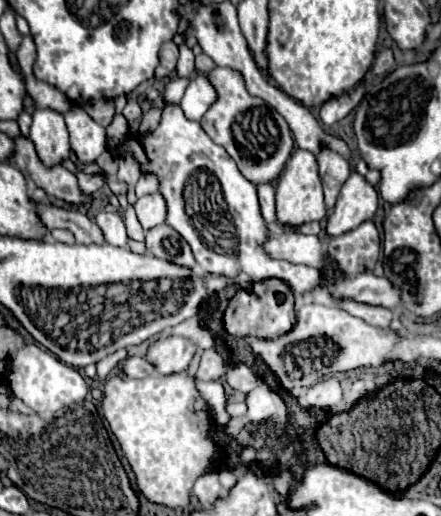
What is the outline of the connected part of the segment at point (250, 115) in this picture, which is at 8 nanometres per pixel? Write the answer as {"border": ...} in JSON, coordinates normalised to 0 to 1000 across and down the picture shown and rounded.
{"border":[[[485,132],[476,151],[485,151],[485,167],[494,167],[494,198],[485,198],[485,205],[476,205],[454,233],[458,248],[467,260],[476,260],[476,267],[485,267],[485,275],[508,283],[558,349],[567,349],[576,360],[617,357],[630,349],[658,295],[667,291],[667,271],[649,233],[590,190],[558,182],[549,143],[531,143],[531,136],[512,132]]]}

